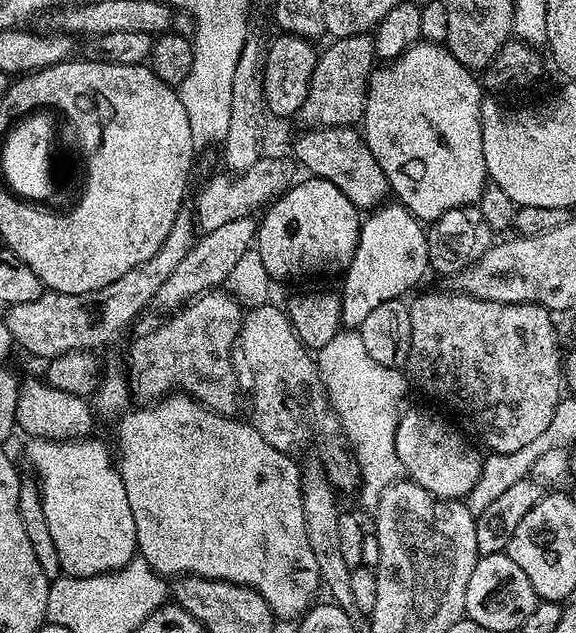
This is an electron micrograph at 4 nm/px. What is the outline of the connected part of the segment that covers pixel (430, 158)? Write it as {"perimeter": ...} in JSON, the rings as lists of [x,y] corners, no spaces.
{"perimeter":[[[430,42],[414,44],[386,66],[372,71],[361,132],[369,150],[373,150],[373,158],[385,170],[394,199],[409,209],[416,220],[430,222],[445,214],[445,210],[478,205],[489,183],[479,121],[479,107],[484,99],[476,73],[461,66],[446,46]]]}

